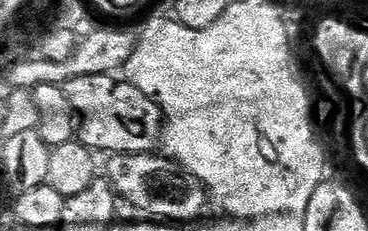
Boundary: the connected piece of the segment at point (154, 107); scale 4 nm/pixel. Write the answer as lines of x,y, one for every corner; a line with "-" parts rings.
81,76
65,84
68,106
76,117
77,139
95,153
140,156
159,147
163,121
158,105
125,79
109,76

